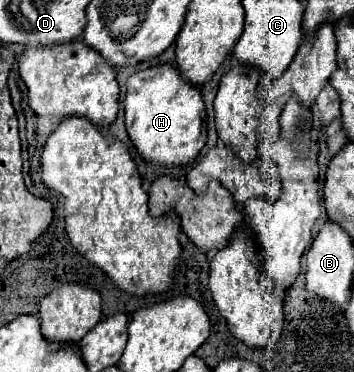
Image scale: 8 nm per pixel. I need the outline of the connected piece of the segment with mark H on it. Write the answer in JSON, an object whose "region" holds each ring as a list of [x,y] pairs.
{"region":[[[158,63],[134,71],[126,81],[126,129],[138,153],[160,167],[186,165],[206,143],[206,105],[198,85],[182,79],[172,63]]]}

